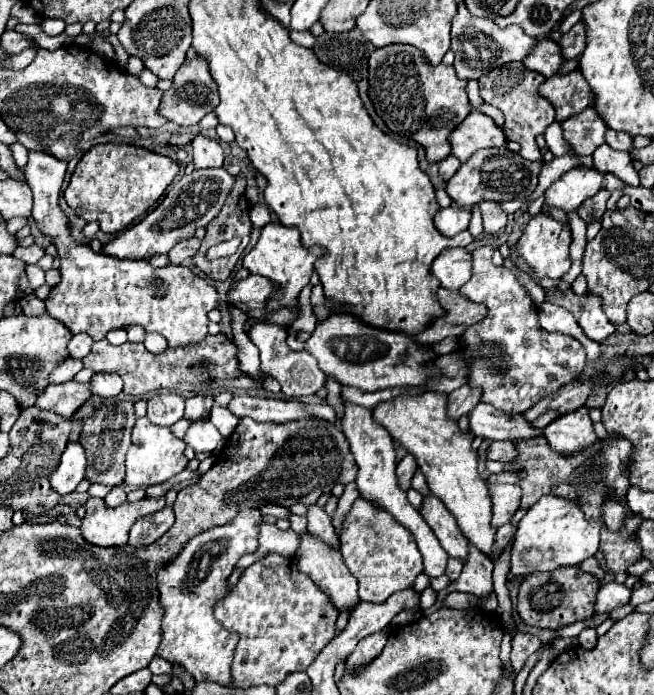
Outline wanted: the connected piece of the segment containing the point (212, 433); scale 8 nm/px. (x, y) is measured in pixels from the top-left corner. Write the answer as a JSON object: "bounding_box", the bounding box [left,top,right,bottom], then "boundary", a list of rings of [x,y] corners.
{"bounding_box":[184,421,222,453],"boundary":[[[208,421],[208,423],[194,423],[188,431],[184,441],[192,445],[198,453],[212,453],[218,441],[222,439],[220,431]]]}

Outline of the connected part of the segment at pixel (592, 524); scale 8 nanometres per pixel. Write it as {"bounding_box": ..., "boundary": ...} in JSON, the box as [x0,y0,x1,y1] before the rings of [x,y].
{"bounding_box":[510,495,600,575],"boundary":[[[546,495],[534,503],[518,523],[510,571],[514,575],[530,575],[536,571],[554,571],[558,567],[574,567],[596,555],[600,549],[600,527],[596,519],[586,519],[582,509],[572,499]]]}

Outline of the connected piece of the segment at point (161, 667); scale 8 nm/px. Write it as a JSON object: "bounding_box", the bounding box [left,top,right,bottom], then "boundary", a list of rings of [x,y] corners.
{"bounding_box":[148,657,172,675],"boundary":[[[154,657],[152,663],[148,665],[148,669],[150,669],[154,675],[168,675],[168,673],[172,673],[172,665],[170,665],[166,659],[162,659],[162,657]]]}

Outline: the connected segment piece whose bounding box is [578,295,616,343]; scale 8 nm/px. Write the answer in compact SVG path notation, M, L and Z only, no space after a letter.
M586 295L586 305L584 305L584 311L582 311L582 317L578 323L584 329L584 333L592 341L598 341L598 343L608 339L616 331L614 325L608 321L608 317L600 305L600 299L596 295Z

